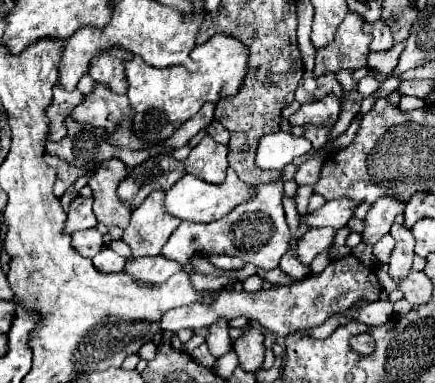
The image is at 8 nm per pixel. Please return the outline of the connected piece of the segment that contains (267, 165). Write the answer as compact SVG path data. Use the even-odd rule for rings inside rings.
M273 132L259 140L257 146L257 166L263 170L283 170L295 158L311 152L311 142L291 132Z

